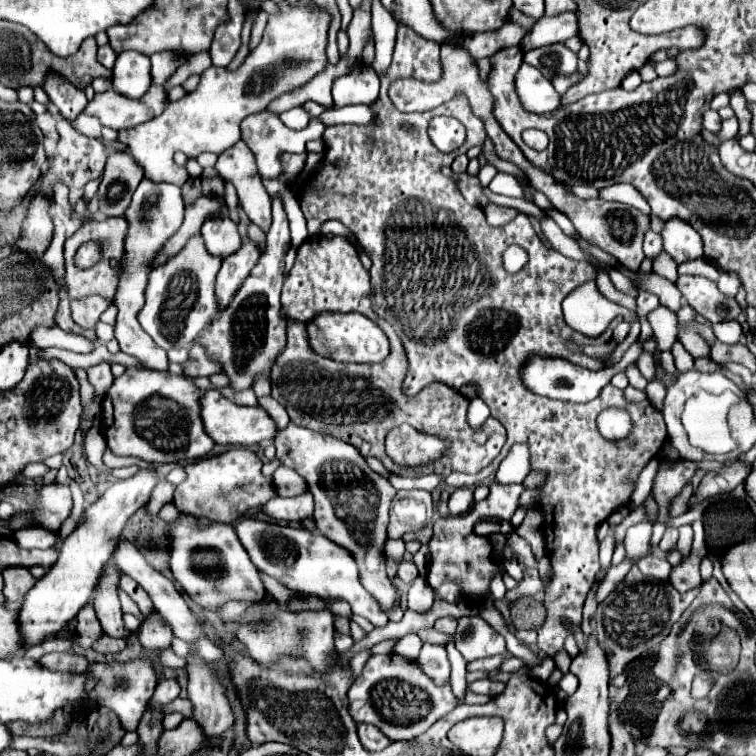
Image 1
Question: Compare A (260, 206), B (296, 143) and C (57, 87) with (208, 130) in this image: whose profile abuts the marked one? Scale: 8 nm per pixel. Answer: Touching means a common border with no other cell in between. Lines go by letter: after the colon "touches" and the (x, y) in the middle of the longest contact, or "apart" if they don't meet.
A: touches (229, 148)
B: touches (245, 117)
C: apart

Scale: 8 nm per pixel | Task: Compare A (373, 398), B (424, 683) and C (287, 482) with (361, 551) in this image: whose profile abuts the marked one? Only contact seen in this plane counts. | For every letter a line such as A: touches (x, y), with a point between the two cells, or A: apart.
A: touches (327, 434)
B: apart
C: touches (296, 473)

